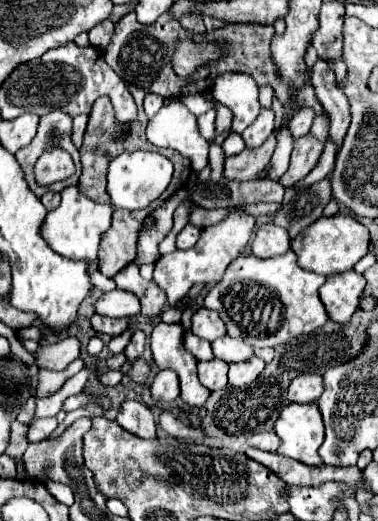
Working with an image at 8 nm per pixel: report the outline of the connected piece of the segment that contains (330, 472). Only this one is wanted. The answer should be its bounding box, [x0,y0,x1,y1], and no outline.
[244,446,360,486]

